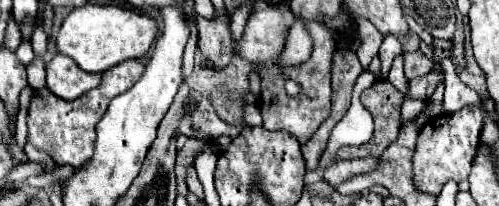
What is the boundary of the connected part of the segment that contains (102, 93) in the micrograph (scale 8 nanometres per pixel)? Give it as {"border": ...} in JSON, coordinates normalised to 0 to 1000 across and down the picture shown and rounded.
{"border":[[[248,291],[236,320],[220,330],[204,359],[204,398],[168,466],[152,485],[120,485],[96,427],[72,437],[56,524],[56,680],[88,728],[112,796],[140,796],[148,816],[164,806],[188,738],[188,612],[208,563],[220,485],[248,437],[257,437],[289,350],[289,311],[281,291]]]}

